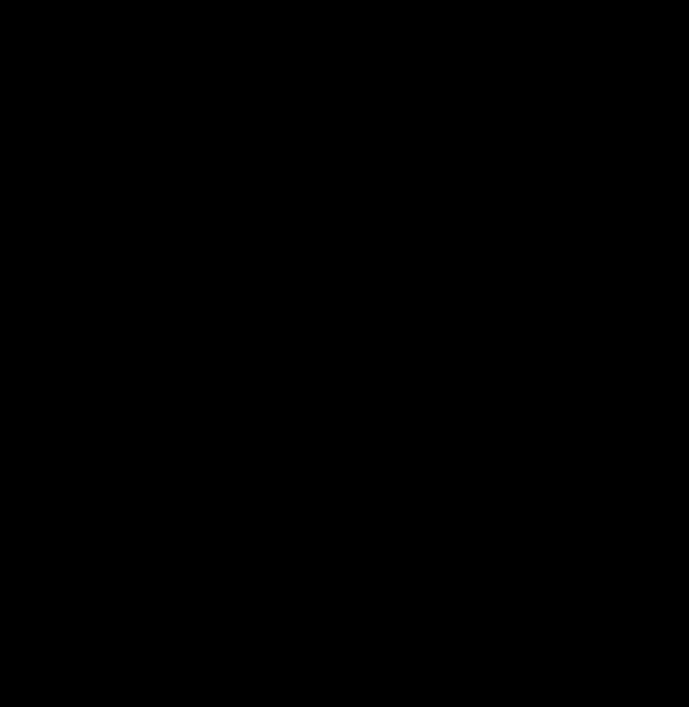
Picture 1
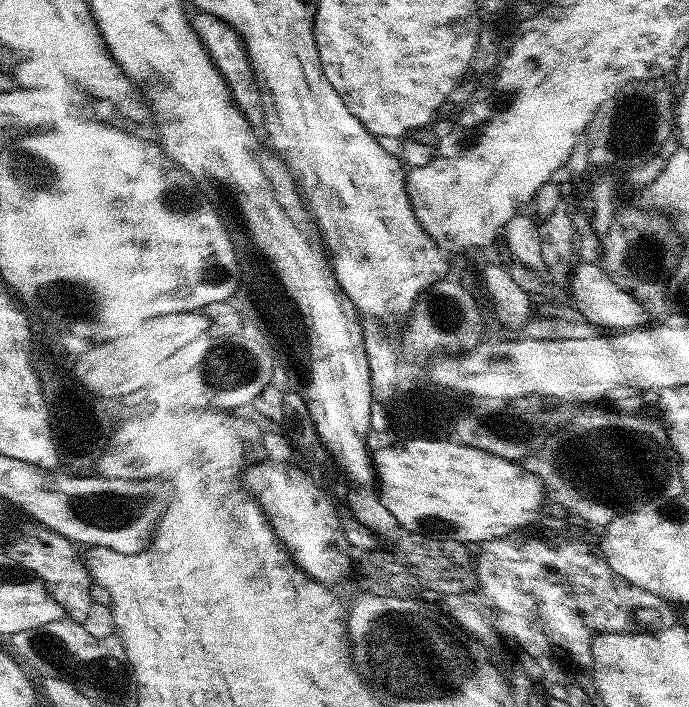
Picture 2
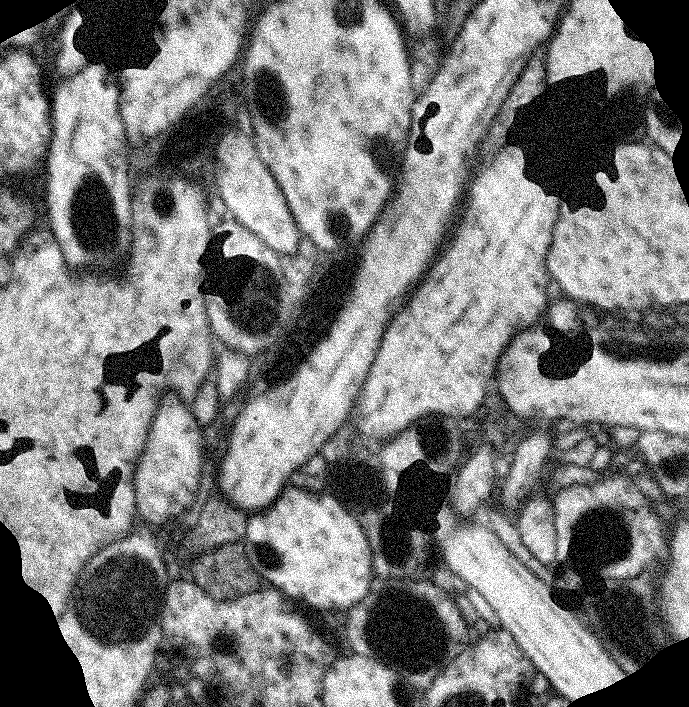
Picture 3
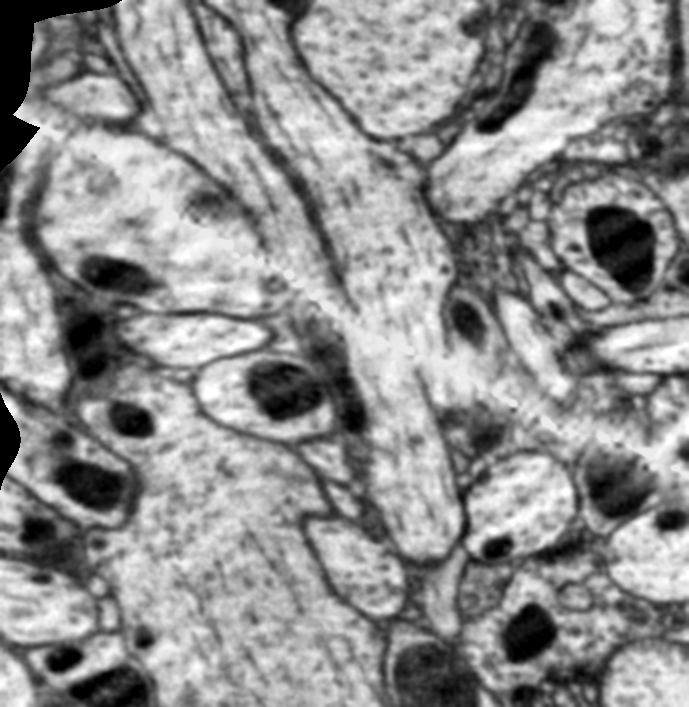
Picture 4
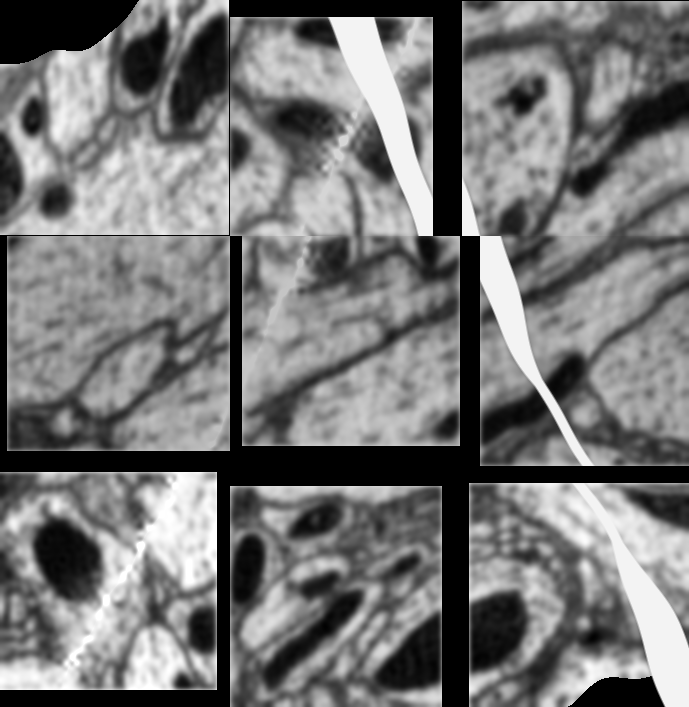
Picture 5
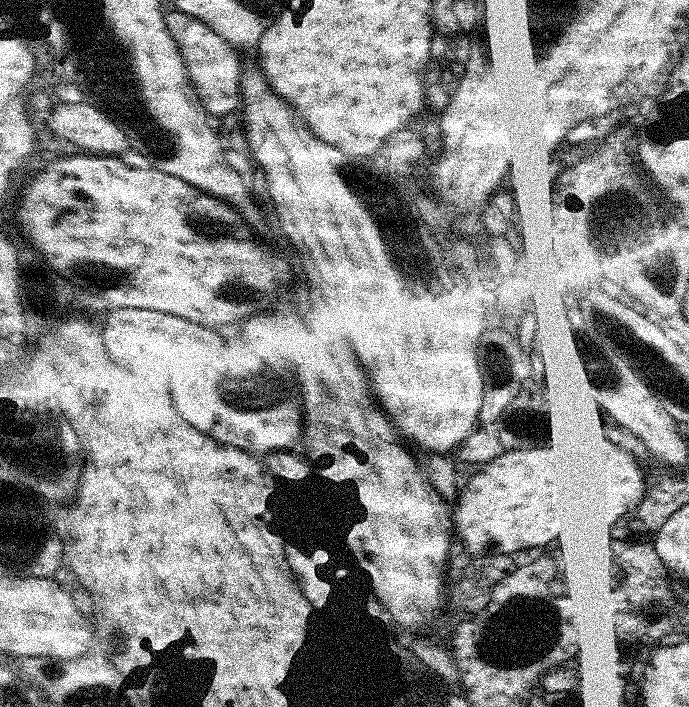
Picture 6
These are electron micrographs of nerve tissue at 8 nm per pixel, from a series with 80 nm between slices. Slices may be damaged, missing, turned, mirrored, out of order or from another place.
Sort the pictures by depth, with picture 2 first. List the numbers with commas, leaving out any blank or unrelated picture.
2, 3, 4, 5, 6

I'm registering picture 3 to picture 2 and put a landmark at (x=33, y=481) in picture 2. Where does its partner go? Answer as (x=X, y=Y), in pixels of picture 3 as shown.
(x=96, y=146)

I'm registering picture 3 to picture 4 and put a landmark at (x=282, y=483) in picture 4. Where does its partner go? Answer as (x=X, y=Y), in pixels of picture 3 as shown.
(x=183, y=368)

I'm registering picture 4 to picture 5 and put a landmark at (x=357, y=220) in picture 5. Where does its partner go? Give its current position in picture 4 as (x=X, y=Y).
(x=228, y=314)

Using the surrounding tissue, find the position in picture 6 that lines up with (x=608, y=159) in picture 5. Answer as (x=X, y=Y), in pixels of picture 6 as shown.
(x=145, y=131)

